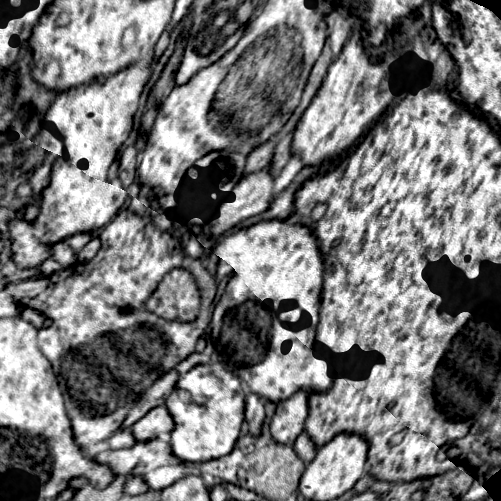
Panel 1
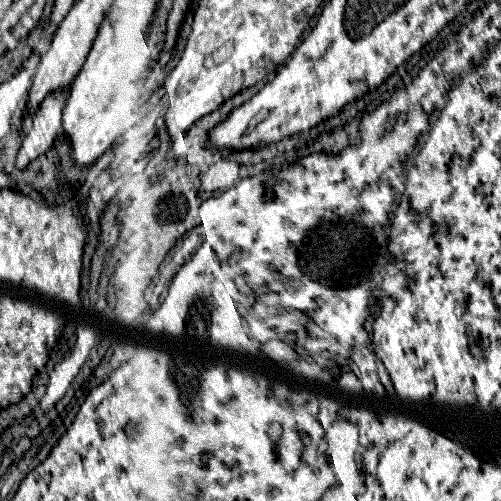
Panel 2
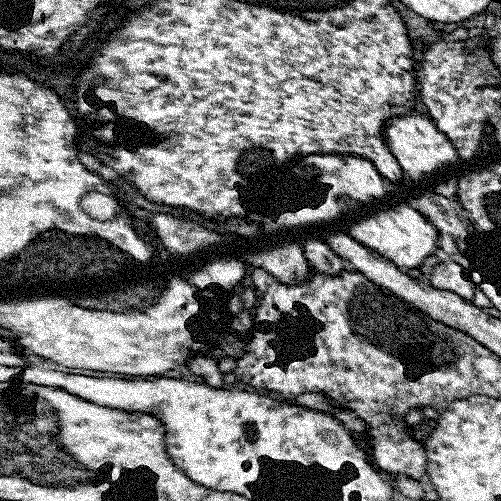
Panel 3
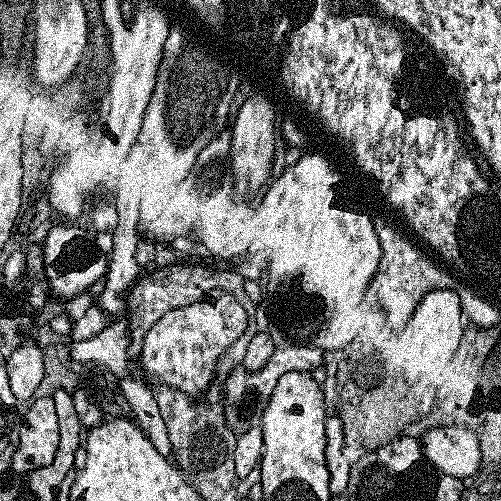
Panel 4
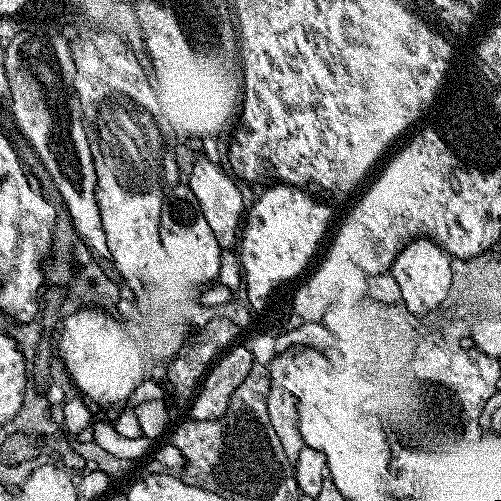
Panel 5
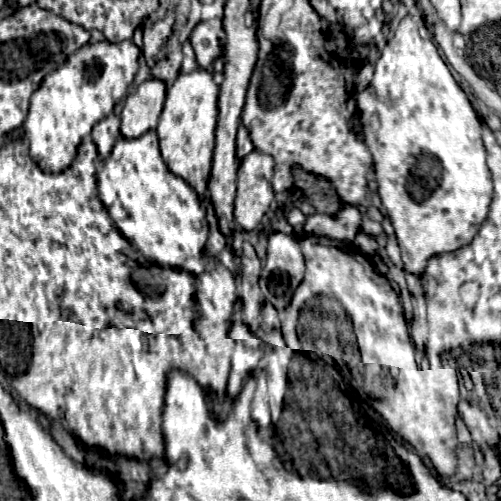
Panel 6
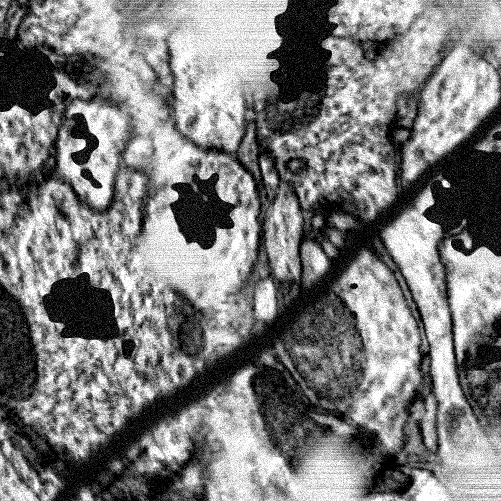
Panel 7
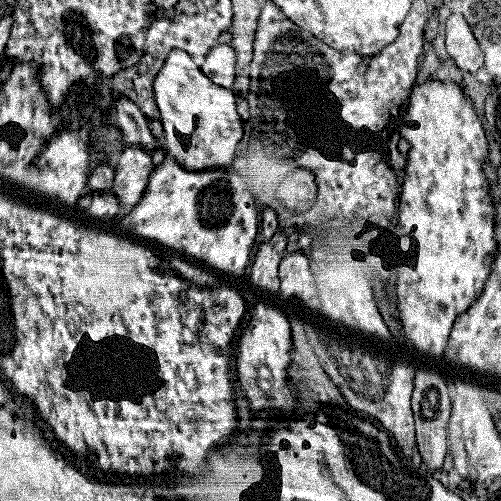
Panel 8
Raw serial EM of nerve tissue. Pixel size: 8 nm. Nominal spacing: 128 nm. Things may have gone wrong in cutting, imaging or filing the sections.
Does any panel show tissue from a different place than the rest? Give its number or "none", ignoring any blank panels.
2

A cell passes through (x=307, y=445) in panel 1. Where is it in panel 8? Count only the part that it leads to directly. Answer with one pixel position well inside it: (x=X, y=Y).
(x=101, y=180)

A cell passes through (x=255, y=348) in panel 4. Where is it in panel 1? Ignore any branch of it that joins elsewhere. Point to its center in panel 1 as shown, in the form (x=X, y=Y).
(x=153, y=397)

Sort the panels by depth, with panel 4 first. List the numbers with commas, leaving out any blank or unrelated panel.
4, 5, 1, 8, 7, 3, 6

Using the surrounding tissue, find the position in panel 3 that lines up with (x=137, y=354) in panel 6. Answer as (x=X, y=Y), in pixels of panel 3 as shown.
(x=204, y=98)

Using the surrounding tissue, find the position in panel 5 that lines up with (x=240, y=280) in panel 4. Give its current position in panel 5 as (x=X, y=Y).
(x=232, y=309)

